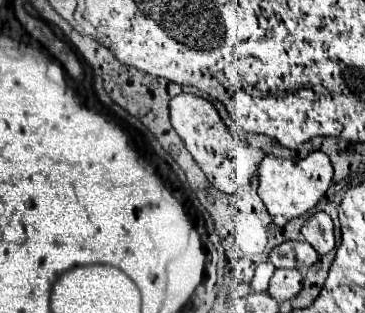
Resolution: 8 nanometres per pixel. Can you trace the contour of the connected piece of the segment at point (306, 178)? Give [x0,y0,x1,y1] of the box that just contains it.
[259,151,333,227]

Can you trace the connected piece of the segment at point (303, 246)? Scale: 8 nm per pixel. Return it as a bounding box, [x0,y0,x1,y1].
[269,241,319,269]

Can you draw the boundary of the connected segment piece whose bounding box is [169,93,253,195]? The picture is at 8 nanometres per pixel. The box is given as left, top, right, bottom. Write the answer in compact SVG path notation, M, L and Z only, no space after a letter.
M181 93L177 97L173 97L169 101L169 111L171 111L171 123L177 131L177 135L183 139L187 151L193 155L193 159L197 161L197 165L203 169L203 173L207 175L209 183L213 187L217 187L219 191L233 195L237 193L243 185L249 183L251 179L251 171L245 159L245 147L241 141L237 141L227 125L223 123L223 119L219 117L217 109L203 97L191 95L191 93Z

